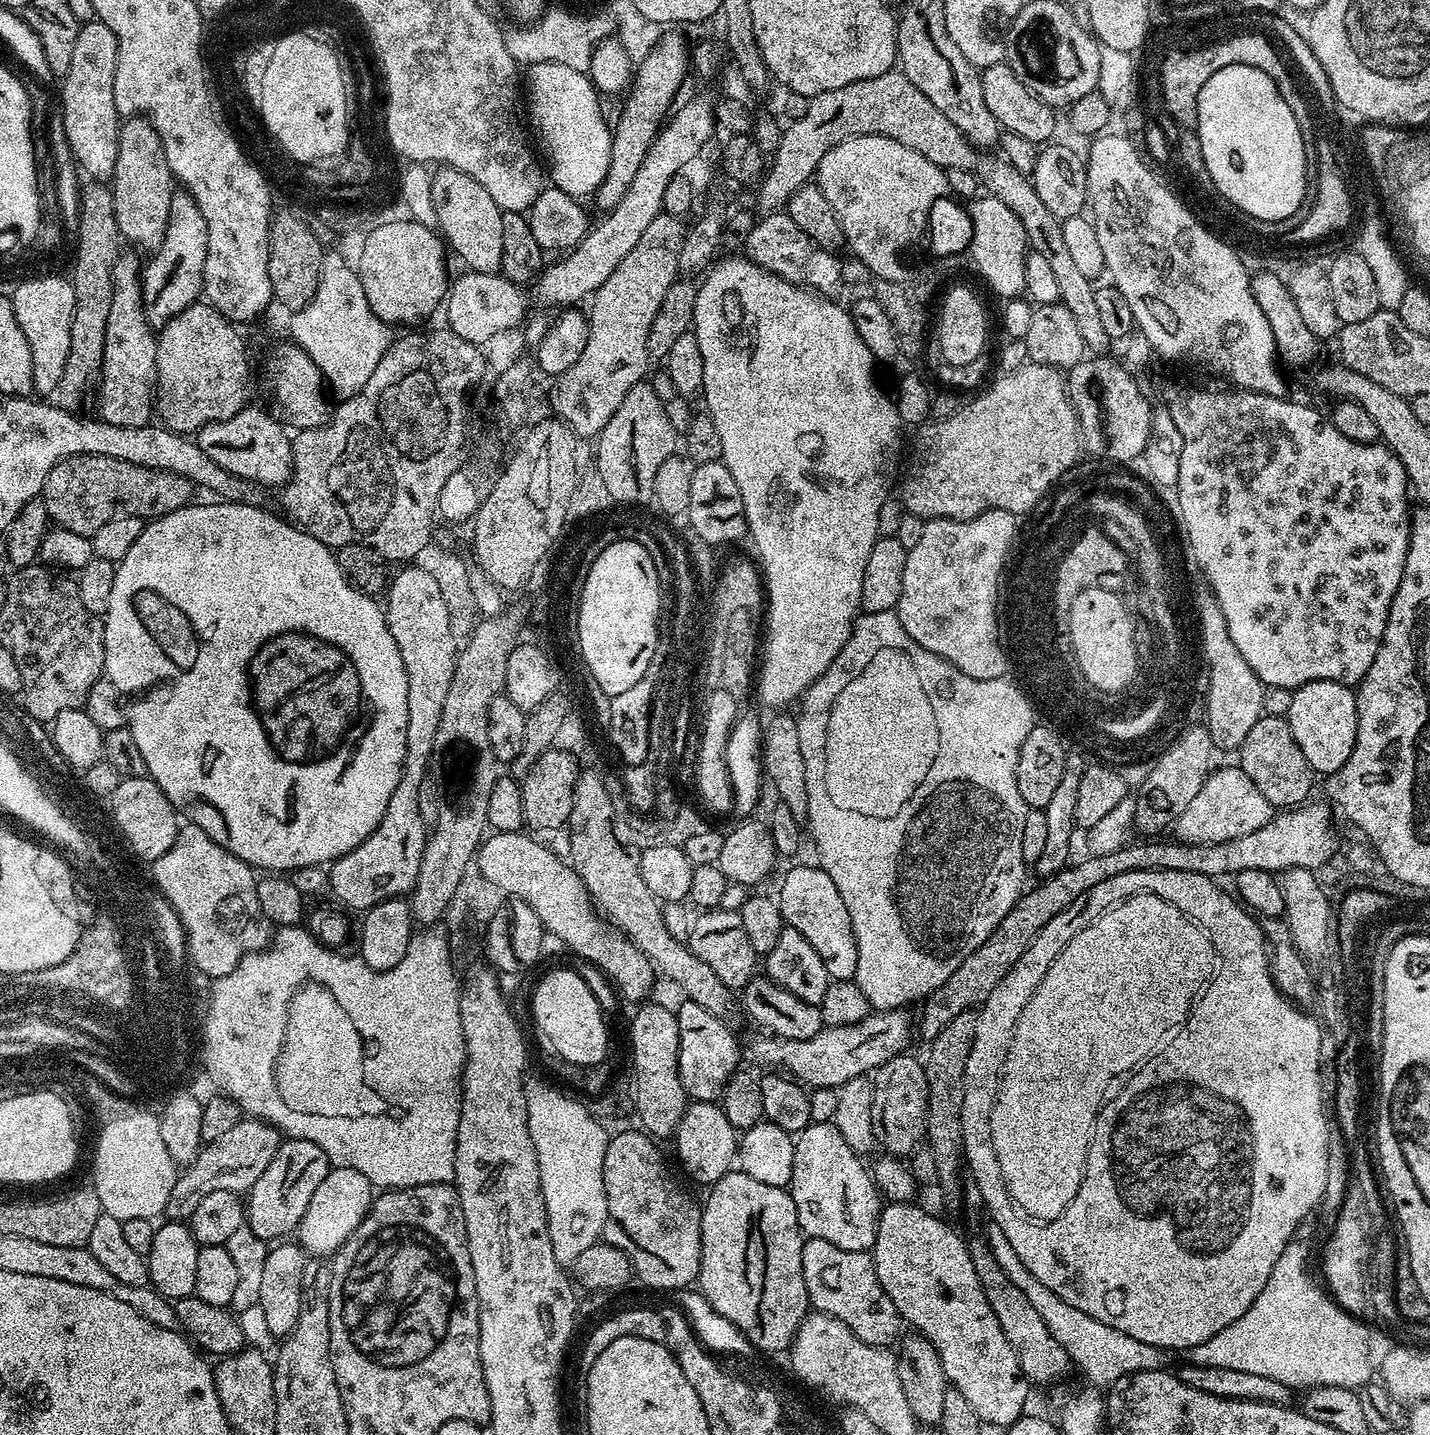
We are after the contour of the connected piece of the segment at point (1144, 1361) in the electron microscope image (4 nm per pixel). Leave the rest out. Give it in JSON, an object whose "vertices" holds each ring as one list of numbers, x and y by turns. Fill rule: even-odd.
{"vertices":[[1056,1298,1051,1302,1053,1304,1049,1308,1043,1309,1048,1329,1064,1334,1068,1328,1068,1336,1061,1335,1060,1344,1072,1359,1075,1371,1080,1371,1092,1383,1089,1385,1104,1390,1118,1382,1118,1378,1132,1376,1135,1372,1155,1372,1165,1367,1165,1349,1138,1342,1138,1338,1130,1338,1130,1334,1122,1334,1122,1330,1114,1330,1114,1326,1106,1326,1106,1322,1098,1322,1098,1318,1078,1310,1065,1300]]}

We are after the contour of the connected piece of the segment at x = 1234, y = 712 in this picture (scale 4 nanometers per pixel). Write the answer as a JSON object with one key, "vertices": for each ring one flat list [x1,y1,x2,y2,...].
{"vertices":[[1220,612,1215,615,1209,613,1204,625,1204,646,1208,648,1208,660,1212,660,1212,720,1205,724,1210,736,1214,739,1216,748,1222,752,1237,751,1251,727,1264,715,1262,694,1265,685,1250,670,1246,658,1234,646,1234,638,1230,638,1230,630,1226,630,1226,621,1223,621]]}

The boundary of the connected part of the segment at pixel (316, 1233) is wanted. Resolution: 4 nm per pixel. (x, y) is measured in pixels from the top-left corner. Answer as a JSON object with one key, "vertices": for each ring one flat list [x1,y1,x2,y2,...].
{"vertices":[[333,1167,310,1198,306,1212,299,1222,300,1247,316,1258,328,1258,339,1252,364,1221,364,1215,371,1208,373,1199,374,1185,361,1172,353,1168]]}

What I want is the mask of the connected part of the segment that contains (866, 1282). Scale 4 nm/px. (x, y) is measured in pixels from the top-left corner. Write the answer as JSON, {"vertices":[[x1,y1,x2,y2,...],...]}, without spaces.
{"vertices":[[805,1239,802,1246,802,1274,806,1278,809,1305,817,1312,825,1312,841,1320,852,1333,862,1338,862,1342,875,1348,892,1348,901,1339,900,1312,894,1302,890,1302,886,1290,882,1290,882,1282,878,1282,876,1264,868,1252,842,1250,825,1240]]}

